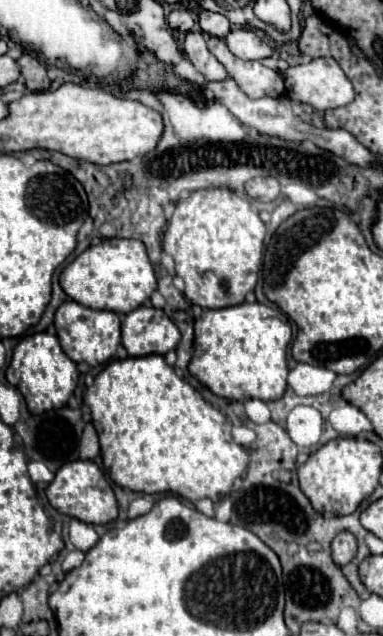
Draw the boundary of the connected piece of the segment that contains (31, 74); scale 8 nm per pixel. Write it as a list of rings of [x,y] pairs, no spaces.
[[[23,54],[17,60],[19,68],[21,68],[21,76],[25,78],[25,84],[31,92],[39,92],[39,90],[49,90],[51,80],[47,78],[47,68],[45,64],[41,64],[37,58],[33,58],[31,54]]]

